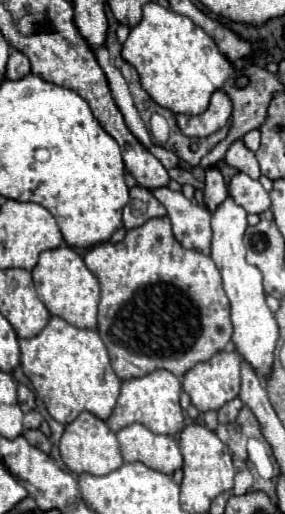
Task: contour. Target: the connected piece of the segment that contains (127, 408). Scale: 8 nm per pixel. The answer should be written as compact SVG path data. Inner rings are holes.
M156 370L156 372L142 376L142 378L124 380L122 390L120 390L120 398L118 398L110 418L106 420L106 424L114 432L122 430L128 424L138 422L138 424L146 426L148 430L152 430L154 434L176 434L184 428L184 414L178 404L180 392L182 392L180 380L168 370Z

